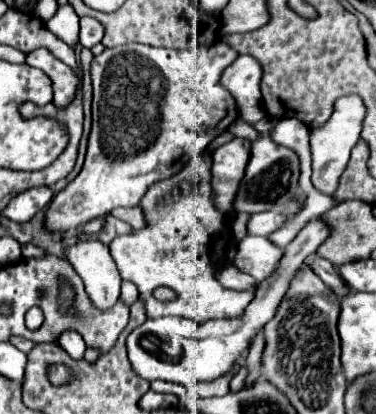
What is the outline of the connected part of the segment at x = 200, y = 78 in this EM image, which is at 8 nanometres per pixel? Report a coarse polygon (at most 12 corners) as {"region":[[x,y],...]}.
{"region":[[124,44],[94,56],[66,232],[200,156],[238,118],[238,52]]}

